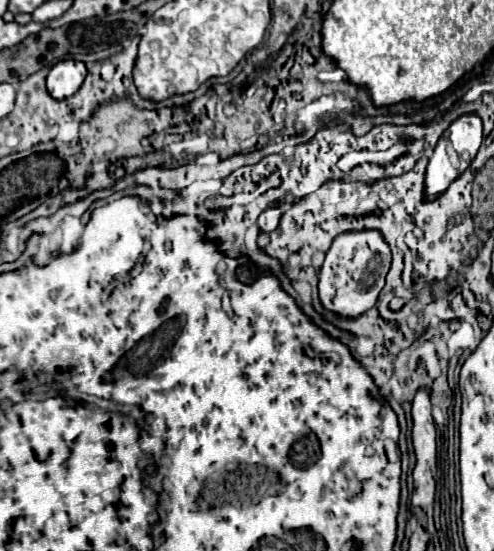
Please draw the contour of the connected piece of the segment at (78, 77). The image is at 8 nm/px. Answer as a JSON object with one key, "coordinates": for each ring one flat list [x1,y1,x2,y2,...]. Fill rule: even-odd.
{"coordinates":[[61,60,51,68,46,78,46,88,53,98,63,100,73,96,81,88,85,76,87,76,87,68,83,62]]}

